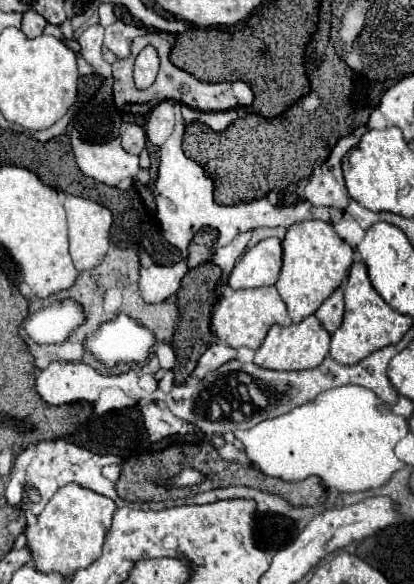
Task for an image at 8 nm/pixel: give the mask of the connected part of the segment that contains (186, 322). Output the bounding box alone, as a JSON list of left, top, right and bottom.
[172,262,222,384]

